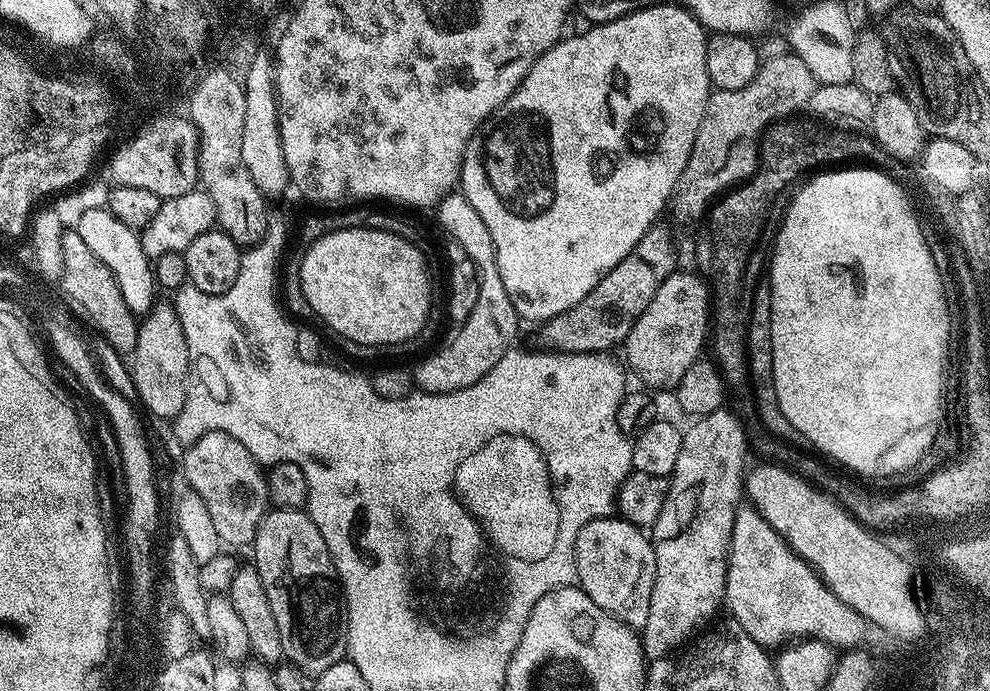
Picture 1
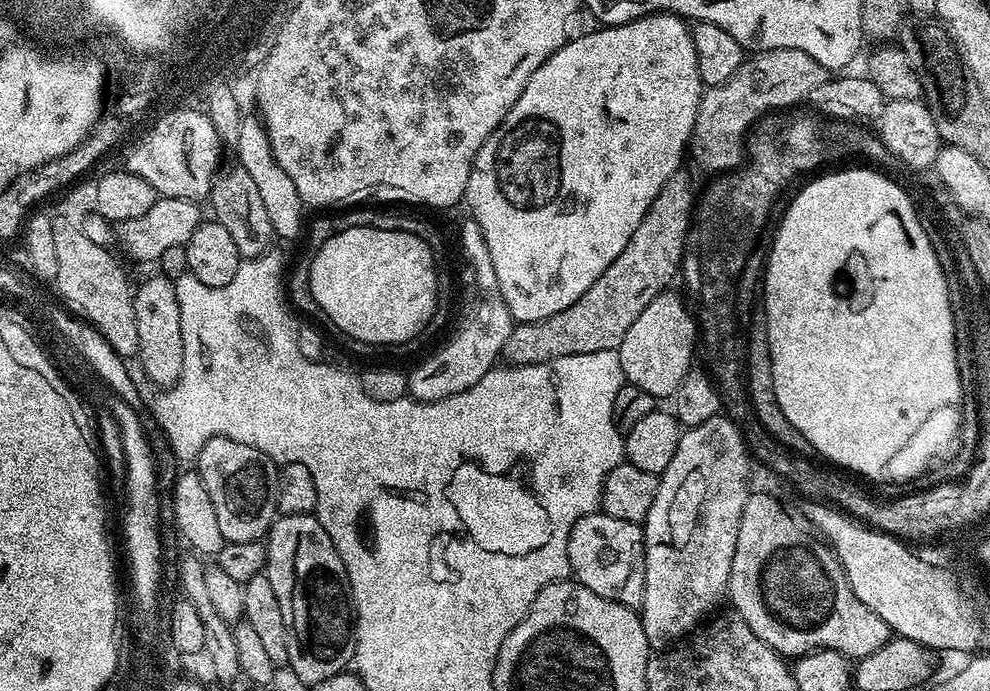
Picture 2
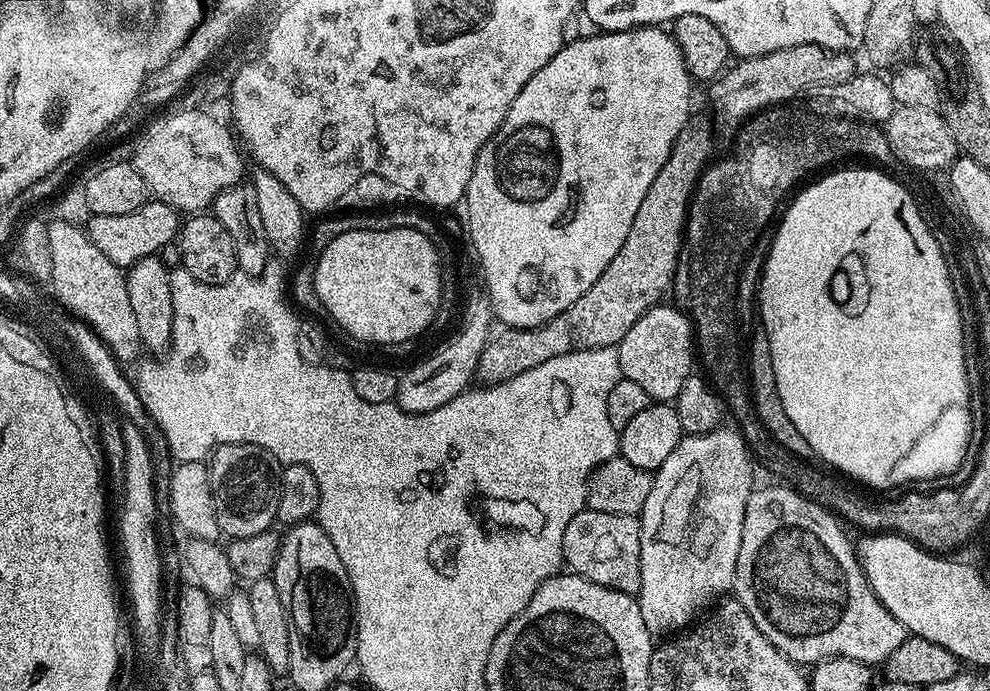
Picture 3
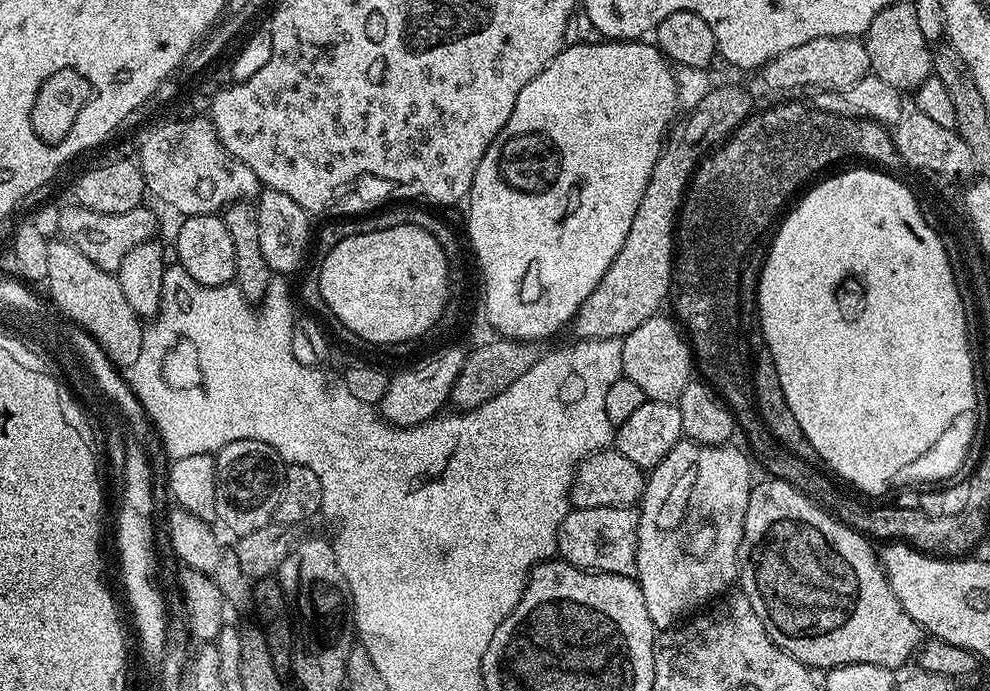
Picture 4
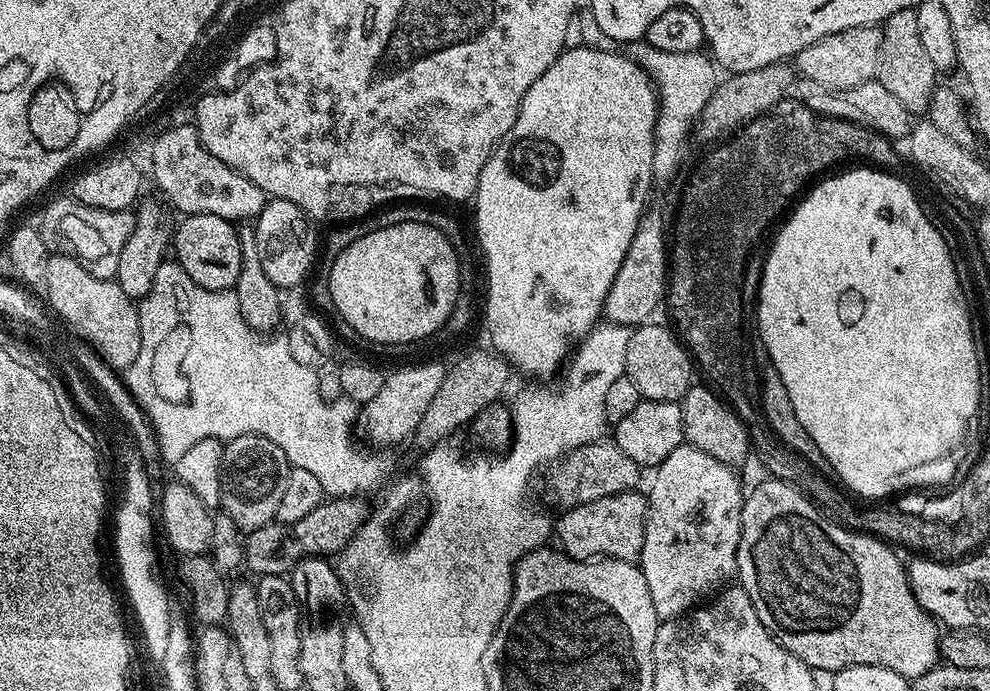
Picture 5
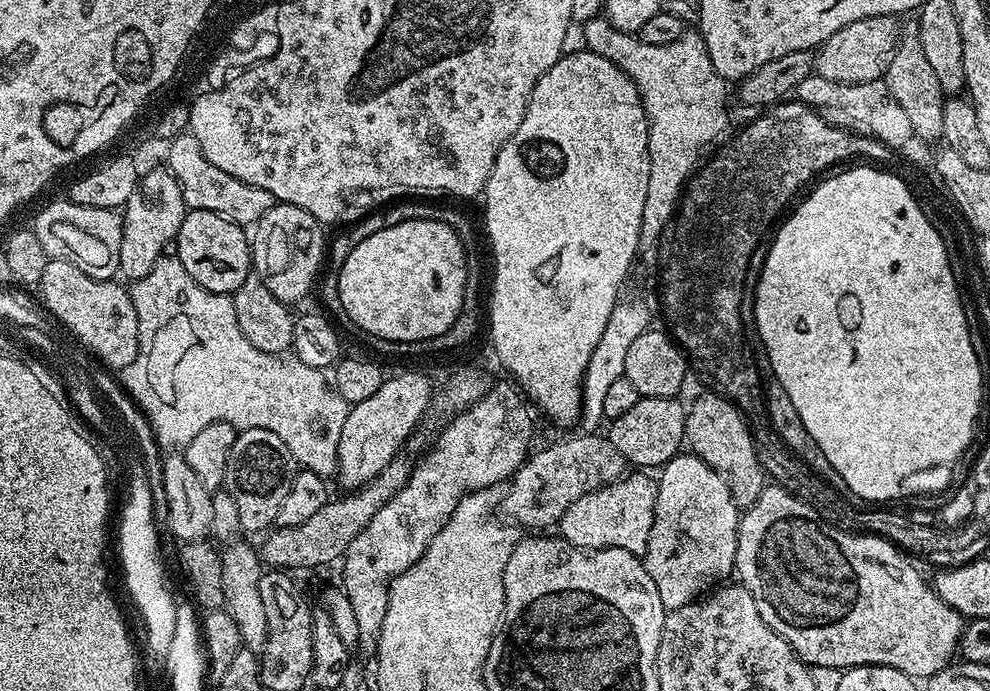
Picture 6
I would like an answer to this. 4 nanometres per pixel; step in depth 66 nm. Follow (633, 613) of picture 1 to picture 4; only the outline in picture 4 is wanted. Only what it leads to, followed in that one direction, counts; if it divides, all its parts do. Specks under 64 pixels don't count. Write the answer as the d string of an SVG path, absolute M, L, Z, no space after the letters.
M635 507L572 508L558 530L556 551L559 559L575 568L635 577L639 525L640 513Z

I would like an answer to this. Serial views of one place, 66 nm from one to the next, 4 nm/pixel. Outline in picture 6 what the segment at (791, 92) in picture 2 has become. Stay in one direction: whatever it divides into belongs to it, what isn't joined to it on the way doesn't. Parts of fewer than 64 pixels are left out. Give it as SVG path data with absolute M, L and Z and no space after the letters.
M875 16L850 22L850 26L842 26L842 30L838 30L838 34L830 34L830 38L815 53L815 75L839 84L865 84L871 80L880 80L898 43L896 23L897 17Z

